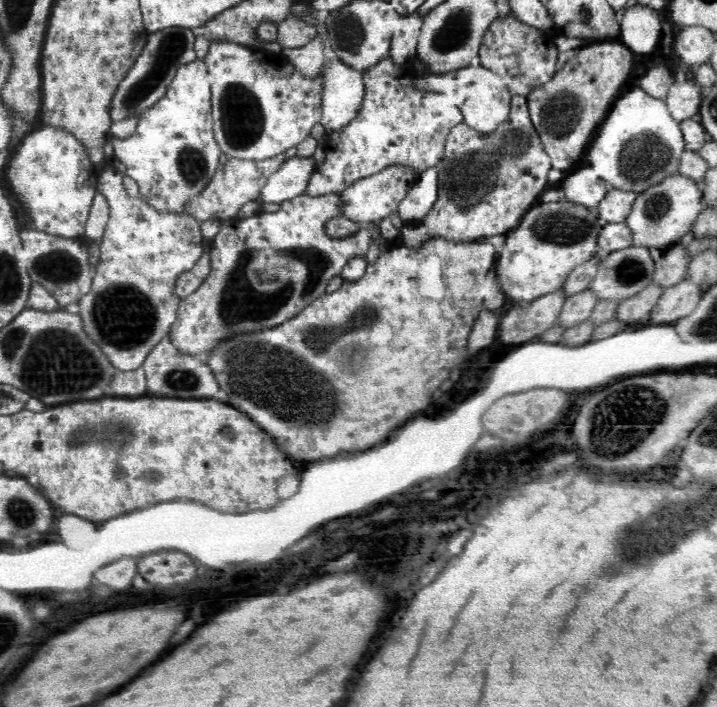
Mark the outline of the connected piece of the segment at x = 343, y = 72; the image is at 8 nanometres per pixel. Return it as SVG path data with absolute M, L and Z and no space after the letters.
M330 46L326 47L325 55L320 122L324 128L324 138L352 122L365 94L361 72L342 62Z

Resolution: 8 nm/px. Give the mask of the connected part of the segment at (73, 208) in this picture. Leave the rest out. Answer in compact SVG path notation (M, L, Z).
M43 125L27 132L21 141L12 147L6 161L6 178L26 211L26 228L57 236L58 238L84 238L84 227L87 223L88 211L91 209L95 192L98 190L100 169L89 161L85 146L63 128Z

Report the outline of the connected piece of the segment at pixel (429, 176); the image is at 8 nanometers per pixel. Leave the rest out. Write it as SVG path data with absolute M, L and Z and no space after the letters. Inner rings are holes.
M430 167L417 176L417 181L398 203L397 213L404 223L421 221L438 198L438 169Z

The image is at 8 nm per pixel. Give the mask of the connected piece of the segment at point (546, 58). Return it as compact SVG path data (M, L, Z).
M509 15L492 21L484 33L478 62L503 79L510 93L526 96L554 76L558 52L555 40L550 38L545 30L524 24L518 18Z

